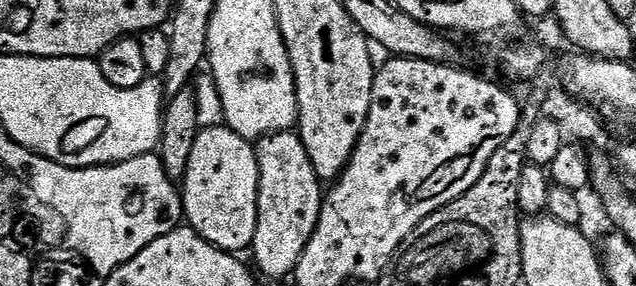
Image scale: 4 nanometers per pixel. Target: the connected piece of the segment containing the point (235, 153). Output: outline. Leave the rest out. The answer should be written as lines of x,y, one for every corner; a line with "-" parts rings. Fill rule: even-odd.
201,128
182,182
187,224
214,247
239,254
239,249
247,250
254,239
259,194
260,172
255,148
230,128

